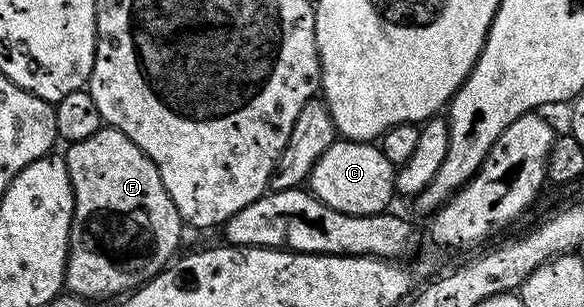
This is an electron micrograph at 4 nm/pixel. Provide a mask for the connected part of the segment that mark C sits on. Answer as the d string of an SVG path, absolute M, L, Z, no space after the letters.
M338 138L318 162L314 162L306 184L312 195L326 202L326 206L342 210L342 214L369 216L389 207L388 203L394 197L396 173L386 154L382 154L375 143Z

